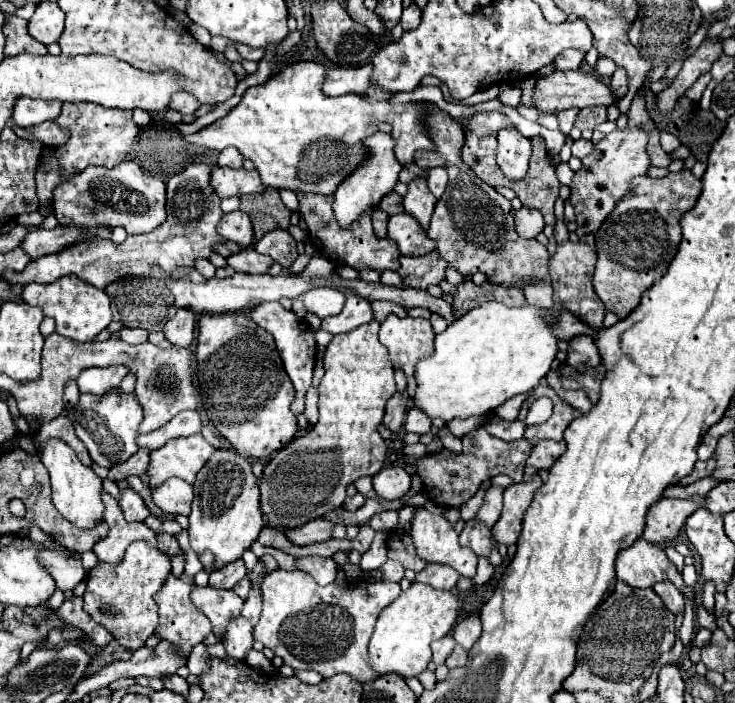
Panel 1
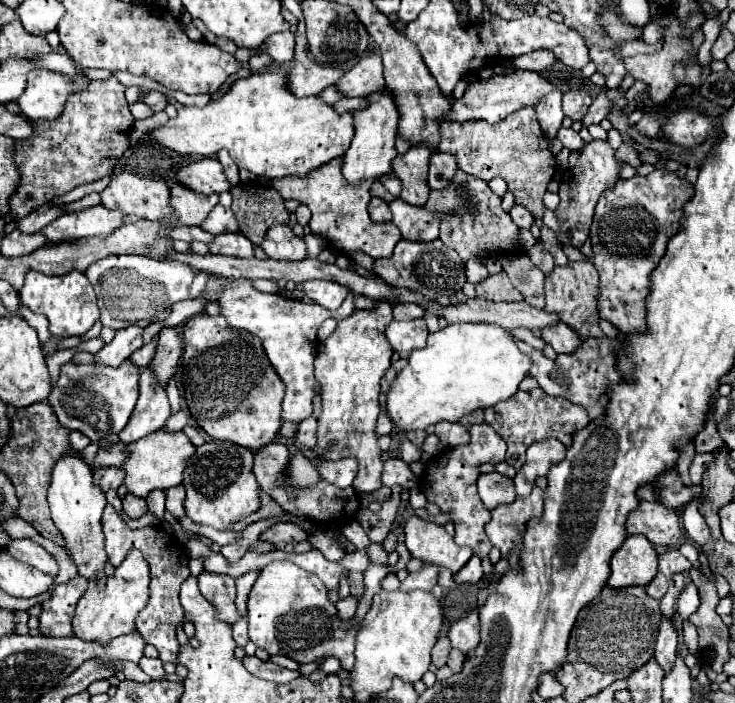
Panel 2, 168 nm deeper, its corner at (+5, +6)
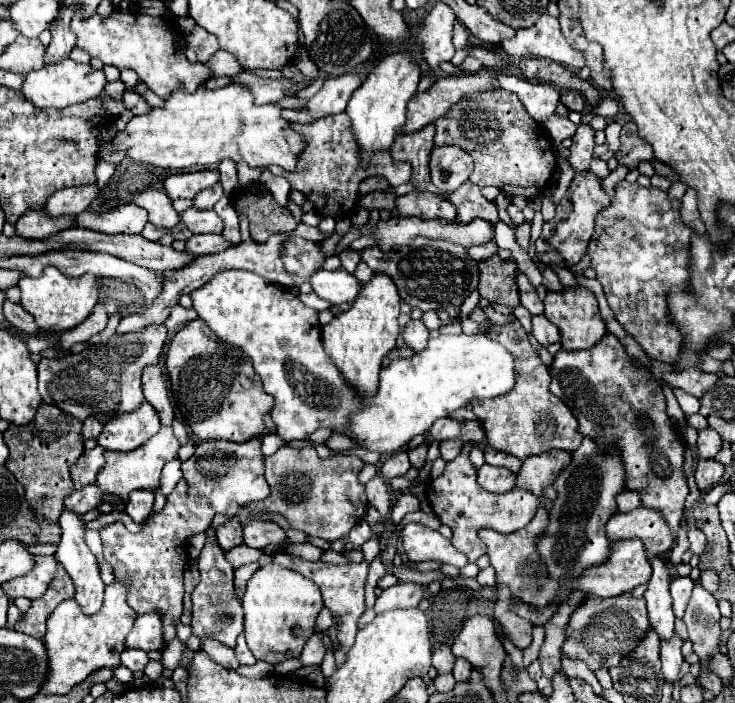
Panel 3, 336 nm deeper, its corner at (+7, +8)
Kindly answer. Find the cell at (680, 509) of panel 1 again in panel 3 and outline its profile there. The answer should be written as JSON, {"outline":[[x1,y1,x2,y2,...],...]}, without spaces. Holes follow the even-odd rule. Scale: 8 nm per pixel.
{"outline":[[638,507,628,513,616,513,606,523,608,537,618,539,642,539,648,555,660,555,672,549,674,535,660,511,650,507]]}

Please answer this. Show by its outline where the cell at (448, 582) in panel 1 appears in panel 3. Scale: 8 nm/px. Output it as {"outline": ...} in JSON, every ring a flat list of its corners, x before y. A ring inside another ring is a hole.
{"outline":[[398,583,382,591,382,595,376,599,374,611,380,613,380,611,396,609,396,607,418,607,422,597,424,597,424,585]]}

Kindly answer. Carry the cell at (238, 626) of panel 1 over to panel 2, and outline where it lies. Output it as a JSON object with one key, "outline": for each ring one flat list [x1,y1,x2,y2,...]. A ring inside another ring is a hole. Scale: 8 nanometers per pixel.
{"outline":[[242,617,238,623,234,623,232,631,234,631,234,641,236,641,240,647,244,647,244,645,248,643,248,623,246,623,246,619]]}

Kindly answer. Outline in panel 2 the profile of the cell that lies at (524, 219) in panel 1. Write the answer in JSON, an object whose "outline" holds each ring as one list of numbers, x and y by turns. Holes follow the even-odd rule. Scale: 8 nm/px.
{"outline":[[514,205,514,207,510,209,510,217,512,217,512,221,514,221,520,229,530,229,532,223,534,223,532,213,530,213,526,207,522,207,522,205]]}

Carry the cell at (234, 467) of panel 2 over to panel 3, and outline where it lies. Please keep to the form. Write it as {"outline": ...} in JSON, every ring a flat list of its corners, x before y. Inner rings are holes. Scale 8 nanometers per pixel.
{"outline":[[250,439,246,443,232,441,202,441,196,445,196,453,182,461,182,473,188,483,188,493,192,497,204,497,214,507,216,513,226,513,232,503,240,507,248,503,262,501,270,495,270,487,264,479,260,439]]}

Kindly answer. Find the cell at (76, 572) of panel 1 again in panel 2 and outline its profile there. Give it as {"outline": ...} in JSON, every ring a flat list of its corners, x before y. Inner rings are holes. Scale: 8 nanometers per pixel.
{"outline":[[14,539,14,541,10,541,6,551,16,561,22,561,30,567,36,567,36,569,44,571,44,573,50,573,50,575,58,573,58,563,50,557,50,553,30,539]]}

